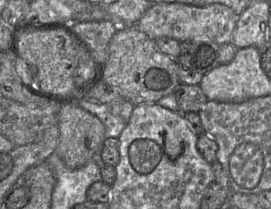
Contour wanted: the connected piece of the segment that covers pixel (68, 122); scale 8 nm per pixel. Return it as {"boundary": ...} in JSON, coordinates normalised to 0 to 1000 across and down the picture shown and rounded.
{"boundary":[[[288,493],[232,502],[214,560],[218,670],[199,727],[255,809],[288,809],[362,746],[391,670],[373,574]]]}

